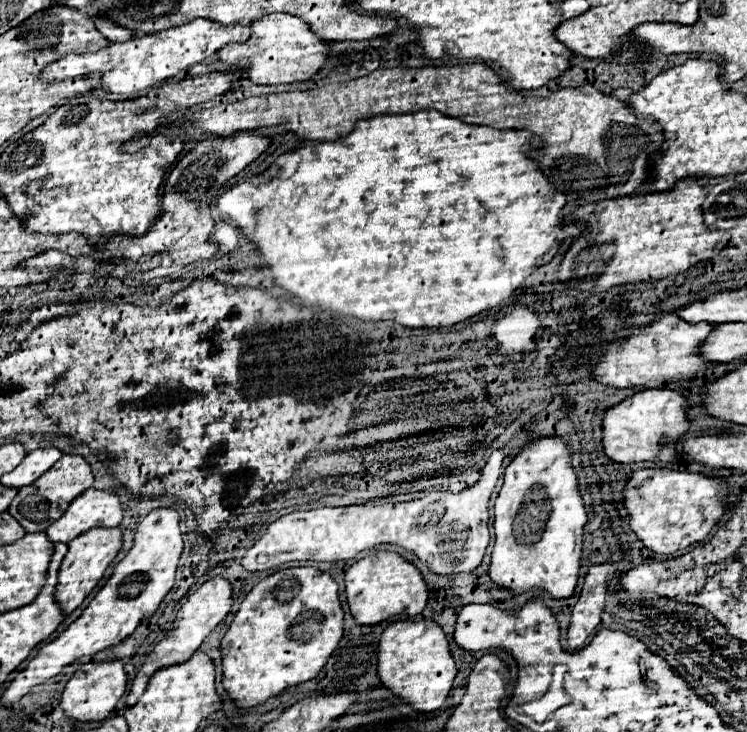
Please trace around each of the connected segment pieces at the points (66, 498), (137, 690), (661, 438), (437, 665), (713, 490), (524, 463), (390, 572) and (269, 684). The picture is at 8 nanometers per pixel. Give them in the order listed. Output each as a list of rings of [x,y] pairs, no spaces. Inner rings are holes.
[[[63,455],[47,473],[43,473],[43,477],[39,477],[39,481],[35,481],[35,485],[19,489],[7,511],[25,527],[27,533],[45,531],[65,513],[67,505],[89,487],[93,487],[93,473],[89,463],[81,455]]]
[[[215,575],[213,579],[205,581],[203,585],[199,585],[185,601],[185,605],[181,607],[179,611],[179,619],[177,619],[177,627],[171,629],[163,641],[159,641],[155,645],[155,649],[149,653],[147,661],[143,663],[143,667],[139,669],[139,673],[135,675],[133,679],[133,685],[131,685],[131,693],[127,697],[127,705],[135,705],[139,701],[139,697],[143,695],[145,687],[147,687],[147,681],[149,677],[161,669],[161,667],[167,667],[167,665],[175,665],[175,663],[181,663],[185,659],[191,657],[193,651],[199,649],[199,645],[203,643],[203,639],[227,617],[227,613],[231,611],[233,607],[233,585],[231,581],[227,581],[225,577],[221,575]]]
[[[643,389],[633,397],[611,407],[603,419],[603,451],[609,459],[619,463],[635,461],[675,461],[677,441],[683,437],[693,421],[689,419],[689,401],[677,391],[663,389]]]
[[[405,619],[393,621],[383,631],[379,639],[379,677],[385,687],[399,695],[405,703],[411,703],[415,711],[435,711],[439,709],[457,675],[455,659],[451,655],[449,641],[437,623],[421,625],[421,621]]]
[[[667,467],[637,469],[623,491],[629,511],[629,525],[647,549],[659,555],[673,555],[693,543],[699,543],[721,521],[727,511],[729,483],[723,477],[709,477],[691,471],[673,471]]]
[[[545,435],[525,443],[507,465],[503,487],[495,499],[495,547],[489,567],[489,577],[499,587],[509,587],[517,593],[539,587],[557,599],[573,595],[579,579],[587,511],[579,491],[577,471],[571,467],[571,453],[573,447],[561,435]]]
[[[393,551],[367,553],[345,573],[345,595],[349,609],[359,625],[375,625],[397,615],[417,615],[427,605],[427,585],[421,571]]]
[[[285,567],[261,579],[243,599],[233,623],[221,639],[223,685],[239,707],[253,707],[279,695],[285,687],[313,679],[343,637],[343,609],[339,587],[331,573],[315,567]]]

